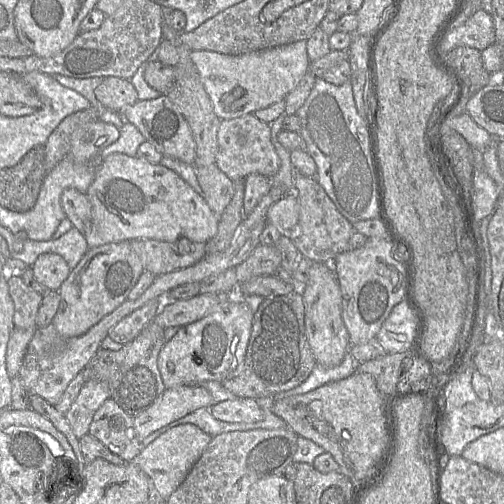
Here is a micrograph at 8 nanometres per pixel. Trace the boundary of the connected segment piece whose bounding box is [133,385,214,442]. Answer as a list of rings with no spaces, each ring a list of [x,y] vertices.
[[[200,385],[165,389],[161,398],[133,421],[137,439],[142,442],[151,433],[199,408],[214,405],[210,392]]]

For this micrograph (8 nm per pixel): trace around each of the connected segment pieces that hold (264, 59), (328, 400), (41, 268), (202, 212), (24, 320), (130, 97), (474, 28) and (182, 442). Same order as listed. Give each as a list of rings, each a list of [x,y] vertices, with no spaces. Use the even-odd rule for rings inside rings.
[[[304,40],[240,55],[193,50],[190,57],[221,120],[253,114],[284,100],[309,71],[310,64]]]
[[[356,371],[347,378],[330,382],[304,394],[289,396],[274,403],[272,411],[282,418],[298,436],[312,440],[328,453],[339,465],[339,471],[351,482],[359,483],[368,477],[384,451],[387,442],[385,420],[382,414],[384,395],[377,388],[371,374]]]
[[[42,253],[31,266],[34,279],[47,290],[57,291],[67,279],[71,269],[56,253]]]
[[[112,153],[97,167],[93,182],[86,196],[91,203],[91,222],[85,228],[84,237],[88,248],[108,243],[133,239],[152,239],[164,242],[177,242],[185,238],[191,242],[208,242],[218,230],[217,216],[200,196],[177,173],[159,164],[152,164],[136,156]]]
[[[8,276],[7,284],[14,304],[14,327],[28,329],[36,326],[36,316],[43,296],[29,288],[20,276]]]
[[[115,76],[104,77],[102,83],[95,88],[94,93],[103,107],[115,112],[139,100],[137,91],[130,80]]]
[[[479,9],[459,26],[453,26],[441,44],[442,53],[466,46],[479,51],[495,43],[495,28],[491,13]]]
[[[181,424],[167,430],[143,448],[134,461],[151,479],[163,501],[166,501],[185,480],[212,438],[193,424]]]

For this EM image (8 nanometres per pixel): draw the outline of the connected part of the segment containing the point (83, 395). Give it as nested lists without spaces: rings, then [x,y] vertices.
[[[98,380],[84,382],[79,394],[64,414],[77,439],[88,434],[95,412],[108,398],[110,398],[110,390],[106,382]]]

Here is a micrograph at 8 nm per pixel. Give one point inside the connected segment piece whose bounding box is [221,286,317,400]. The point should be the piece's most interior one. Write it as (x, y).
(278, 357)

